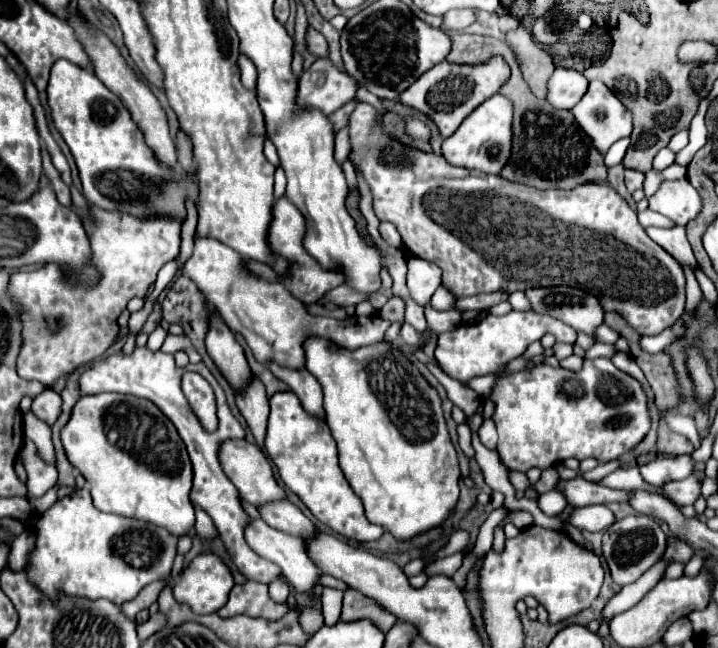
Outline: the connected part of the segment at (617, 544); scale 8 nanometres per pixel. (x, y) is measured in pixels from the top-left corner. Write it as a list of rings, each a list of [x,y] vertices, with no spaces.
[[[645,514],[627,516],[627,518],[611,524],[603,534],[603,556],[609,564],[613,580],[619,586],[635,582],[645,570],[649,570],[655,562],[659,562],[659,558],[665,550],[665,540],[667,540],[667,536],[659,528],[659,522]]]

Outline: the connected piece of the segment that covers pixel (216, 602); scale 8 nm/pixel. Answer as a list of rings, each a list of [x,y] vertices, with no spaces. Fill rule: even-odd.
[[[213,554],[197,556],[179,576],[181,580],[173,584],[173,594],[177,602],[189,604],[195,614],[217,612],[233,588],[229,568]]]

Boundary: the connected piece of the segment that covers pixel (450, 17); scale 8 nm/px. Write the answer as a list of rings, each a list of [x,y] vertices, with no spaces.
[[[451,10],[443,16],[443,30],[461,30],[465,26],[469,26],[475,20],[475,12],[473,10]]]

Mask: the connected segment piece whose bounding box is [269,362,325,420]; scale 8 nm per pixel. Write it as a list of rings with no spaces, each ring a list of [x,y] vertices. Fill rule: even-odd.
[[[275,362],[269,364],[269,368],[271,368],[271,372],[273,372],[279,380],[283,380],[283,382],[291,388],[291,392],[297,394],[297,398],[301,400],[303,408],[305,408],[311,416],[315,416],[315,418],[319,418],[319,420],[325,420],[321,386],[319,386],[319,382],[317,382],[307,370],[287,370],[287,368],[277,366]]]

